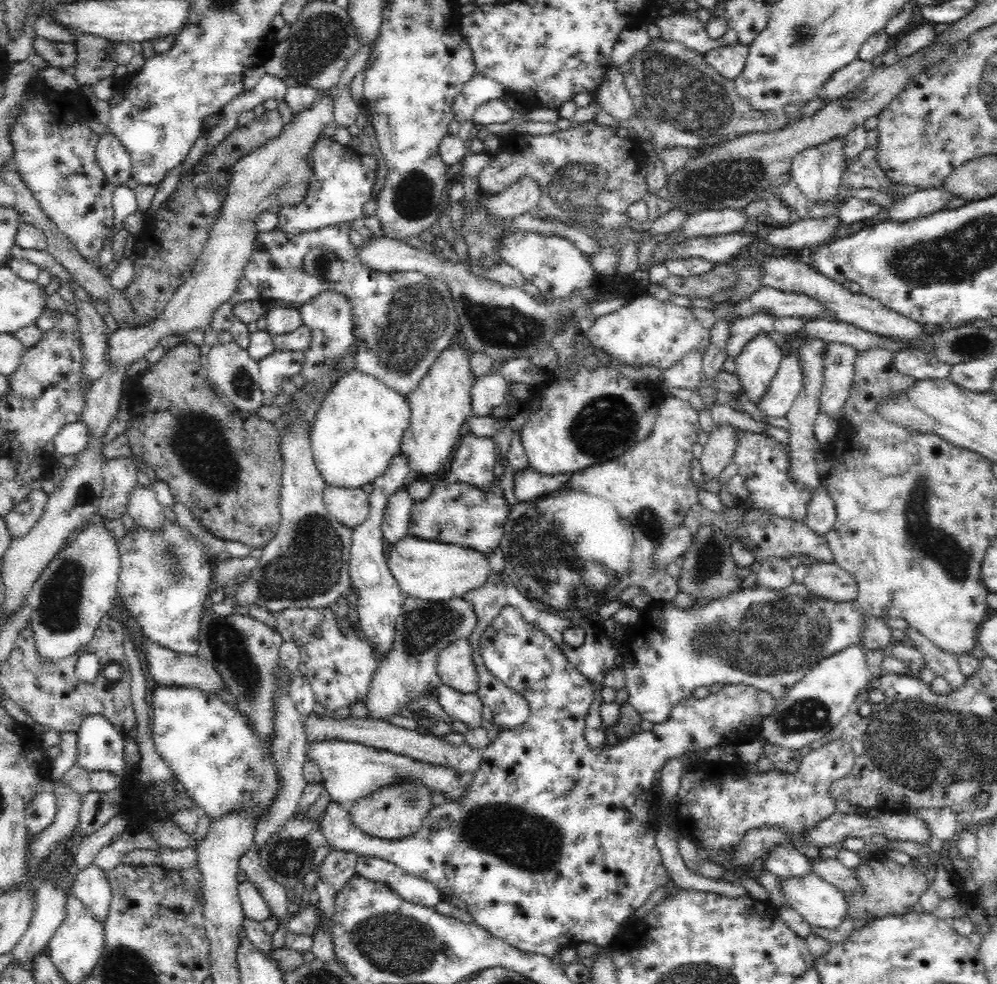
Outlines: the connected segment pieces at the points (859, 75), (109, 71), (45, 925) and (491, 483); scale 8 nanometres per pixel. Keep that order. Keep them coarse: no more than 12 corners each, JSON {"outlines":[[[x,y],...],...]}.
{"outlines":[[[854,59],[817,88],[812,102],[832,102],[852,92],[874,70]],[[68,30],[77,50],[78,86],[96,86],[114,76],[114,60],[103,60],[107,40]],[[38,886],[30,926],[10,952],[24,966],[49,943],[65,896]],[[465,430],[446,472],[488,494],[498,482],[491,438]]]}

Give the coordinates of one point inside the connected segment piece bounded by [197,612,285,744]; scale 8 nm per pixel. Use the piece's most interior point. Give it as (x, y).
(244, 650)

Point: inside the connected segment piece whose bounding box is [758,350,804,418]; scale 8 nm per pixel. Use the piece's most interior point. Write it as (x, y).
(784, 389)

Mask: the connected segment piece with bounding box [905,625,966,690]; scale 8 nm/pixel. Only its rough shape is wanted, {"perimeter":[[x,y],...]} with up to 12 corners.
{"perimeter":[[906,626],[911,646],[952,690],[966,678],[956,654],[942,650],[920,631]]}

